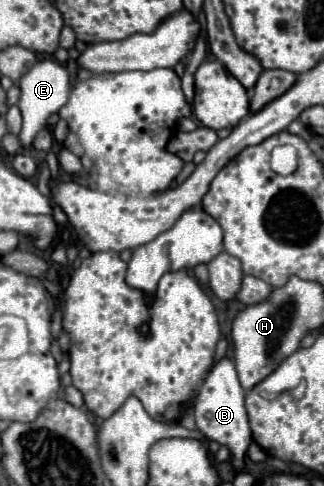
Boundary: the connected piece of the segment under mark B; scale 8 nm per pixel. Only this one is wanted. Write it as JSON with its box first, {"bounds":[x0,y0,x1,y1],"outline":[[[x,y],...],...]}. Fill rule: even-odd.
{"bounds":[195,359,251,469],"outline":[[[221,359],[211,373],[207,375],[205,383],[201,385],[197,399],[195,399],[195,421],[197,429],[207,437],[217,441],[219,445],[225,445],[231,451],[231,463],[235,469],[245,467],[245,457],[247,449],[251,445],[251,429],[247,421],[247,411],[245,411],[245,389],[241,387],[237,379],[237,371],[231,359]]]}

